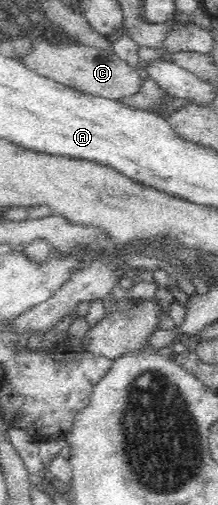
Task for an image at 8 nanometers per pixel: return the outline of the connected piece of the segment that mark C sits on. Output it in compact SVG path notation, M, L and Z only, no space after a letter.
M39 36L35 37L32 43L32 51L26 57L18 57L18 60L41 76L84 93L111 100L136 95L145 78L141 69L133 68L129 63L120 59L114 51L104 51L81 43L66 42L66 40L46 40Z

